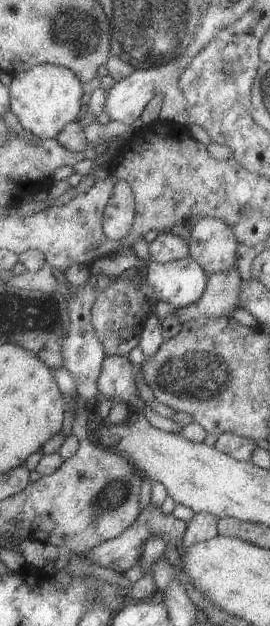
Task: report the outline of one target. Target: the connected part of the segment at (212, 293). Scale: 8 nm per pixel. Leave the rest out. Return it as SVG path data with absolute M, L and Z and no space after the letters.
M232 268L228 272L211 273L207 280L206 290L200 300L192 305L176 309L176 316L182 321L199 316L232 317L234 310L240 307L240 284L242 284L242 278L240 278L237 268Z

